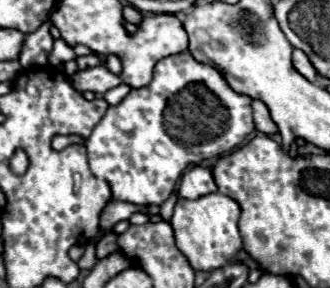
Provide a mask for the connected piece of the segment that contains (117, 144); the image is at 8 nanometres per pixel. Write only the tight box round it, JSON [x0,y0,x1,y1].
[51,53,255,205]

